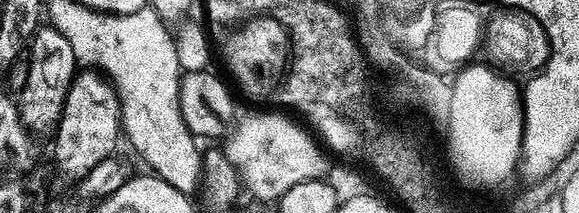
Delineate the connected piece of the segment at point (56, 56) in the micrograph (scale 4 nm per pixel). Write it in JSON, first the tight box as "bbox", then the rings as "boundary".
{"bbox":[18,24,78,131],"boundary":[[[44,24],[32,35],[26,47],[26,57],[28,59],[26,88],[18,91],[21,123],[33,131],[40,130],[43,126],[55,127],[60,121],[60,113],[70,84],[78,73],[74,48],[70,48],[70,40],[66,40],[62,32],[58,32],[51,24]]]}

